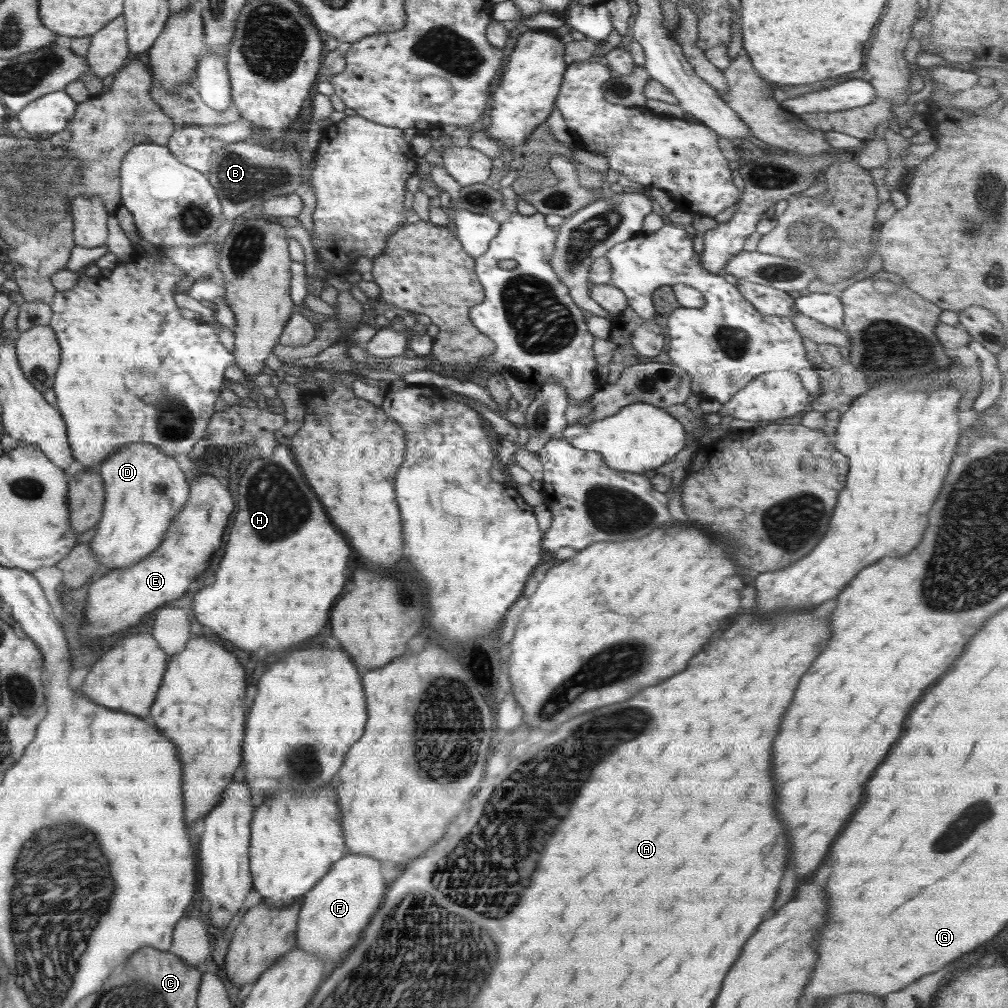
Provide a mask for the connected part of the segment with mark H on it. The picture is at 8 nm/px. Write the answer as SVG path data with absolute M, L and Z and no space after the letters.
M280 441L272 456L256 458L248 464L238 488L238 514L234 518L225 554L215 572L215 581L194 596L192 612L196 624L206 628L206 634L220 638L240 650L266 648L268 654L290 650L314 638L328 622L328 614L336 598L342 594L350 548L344 538L324 516L320 502L310 490L304 474L292 462L288 442Z

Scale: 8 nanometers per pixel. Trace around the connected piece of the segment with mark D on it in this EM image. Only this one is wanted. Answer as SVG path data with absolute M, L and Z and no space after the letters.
M132 442L123 446L98 466L106 484L104 516L90 541L90 550L100 562L100 574L124 570L150 557L162 544L170 522L188 502L190 487L187 476L176 460L158 446L148 442Z

